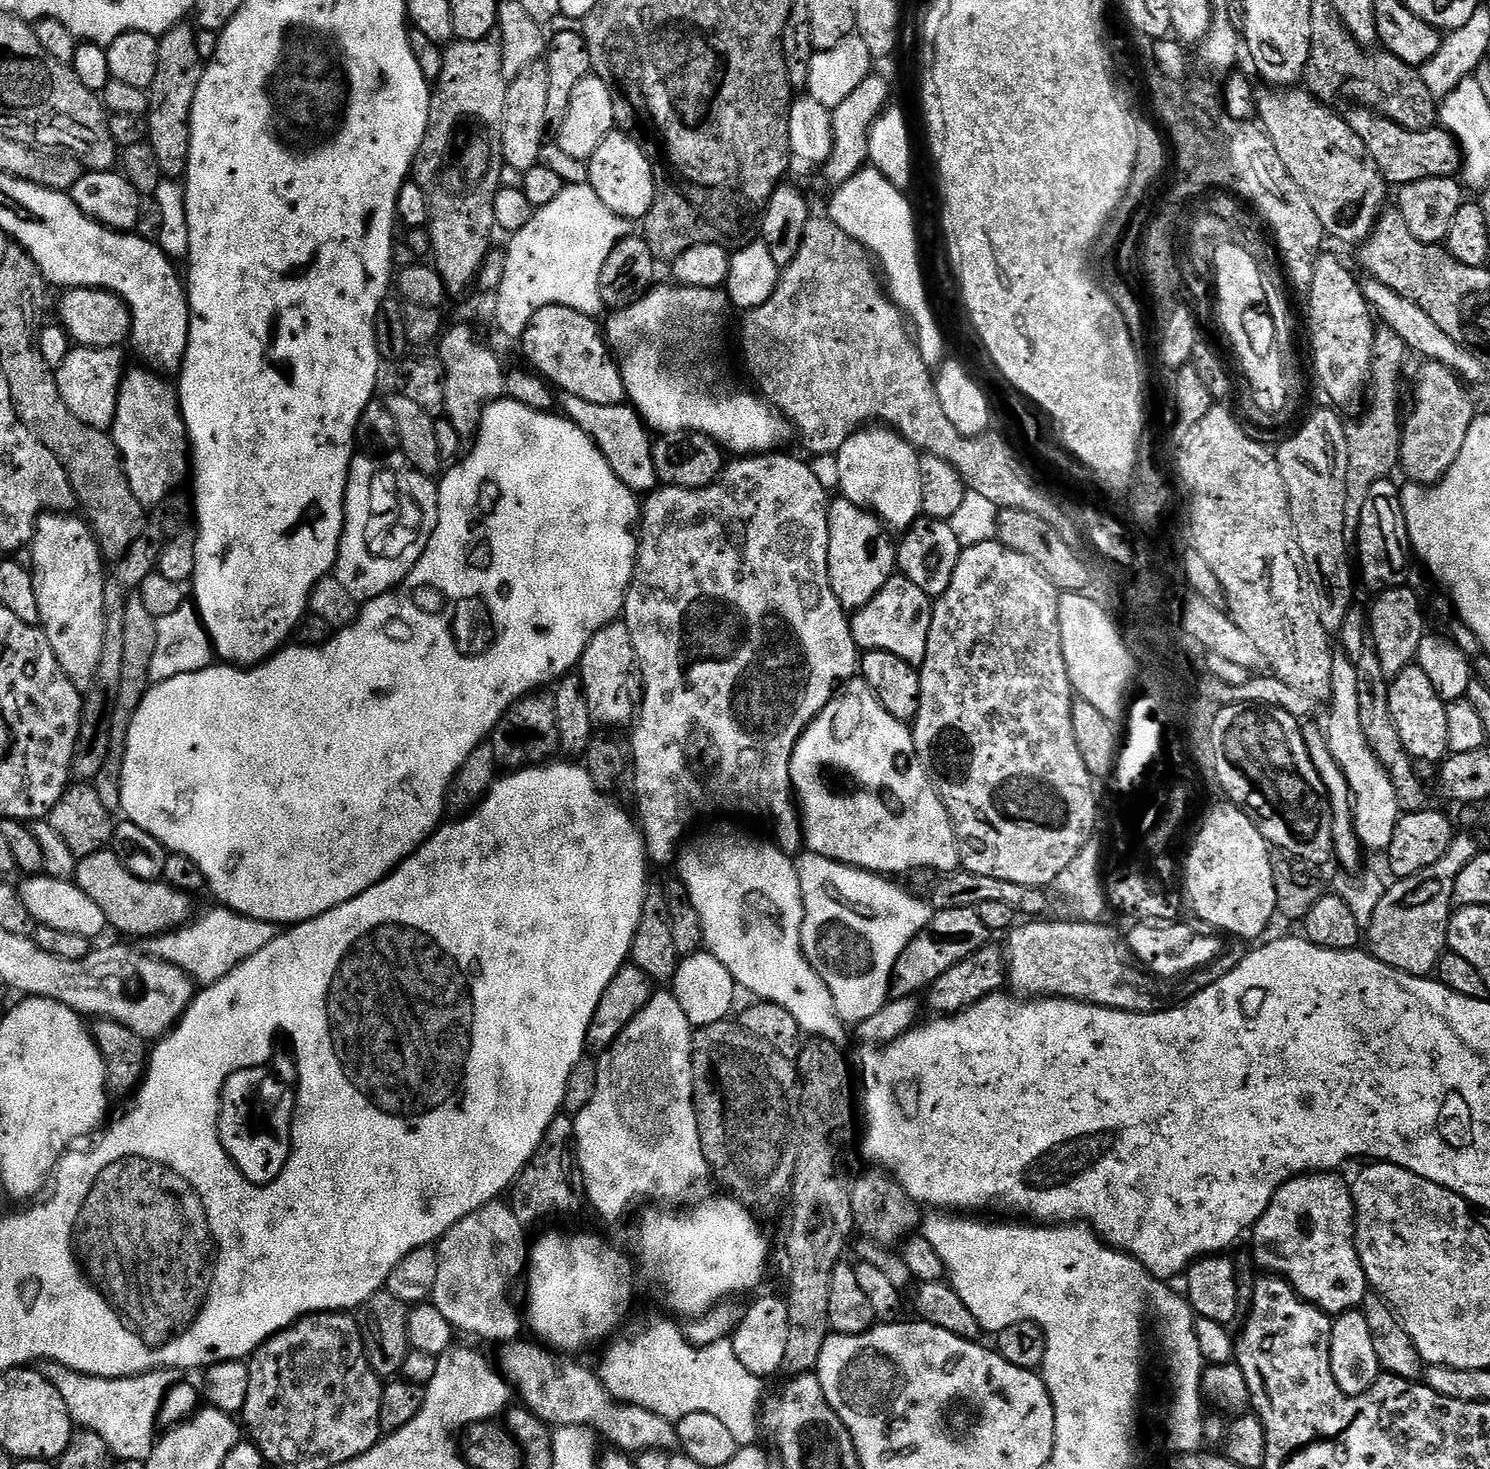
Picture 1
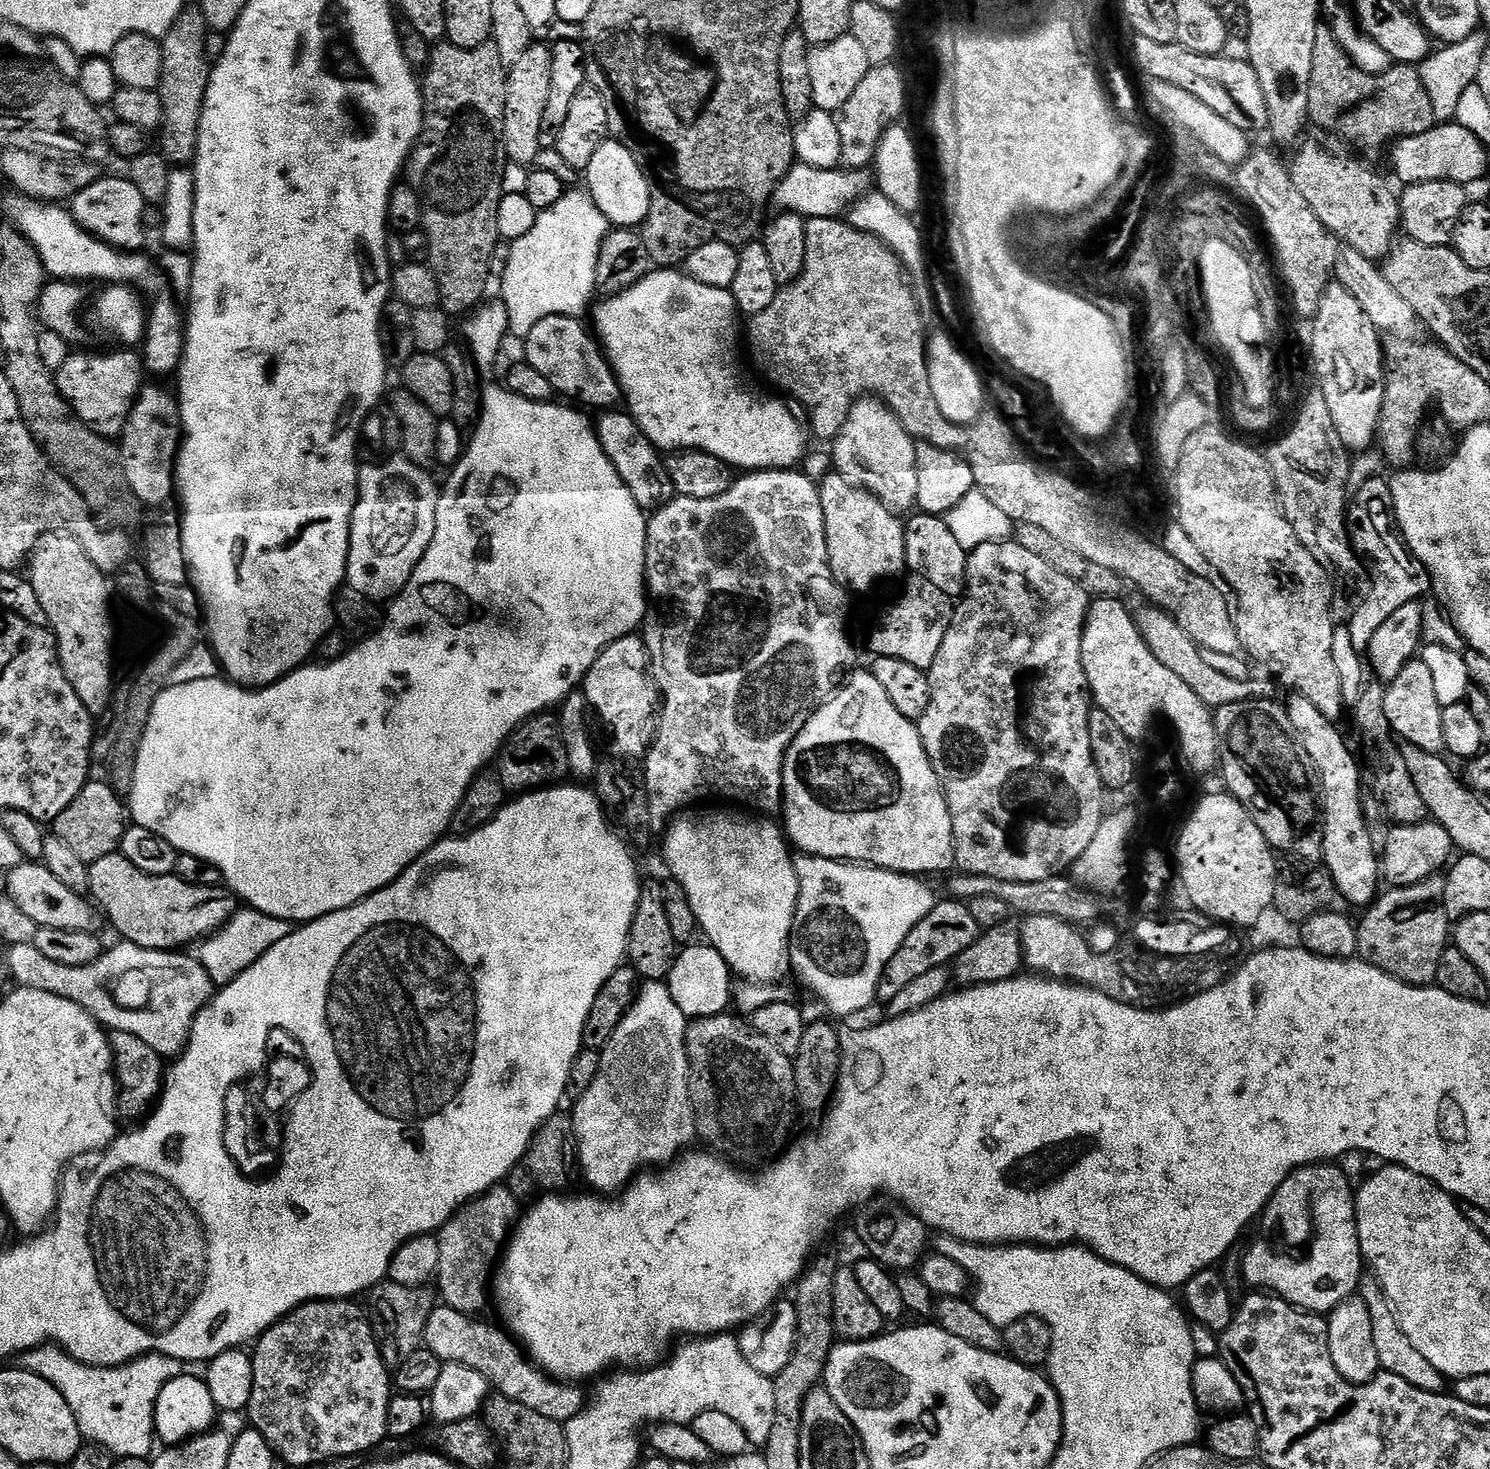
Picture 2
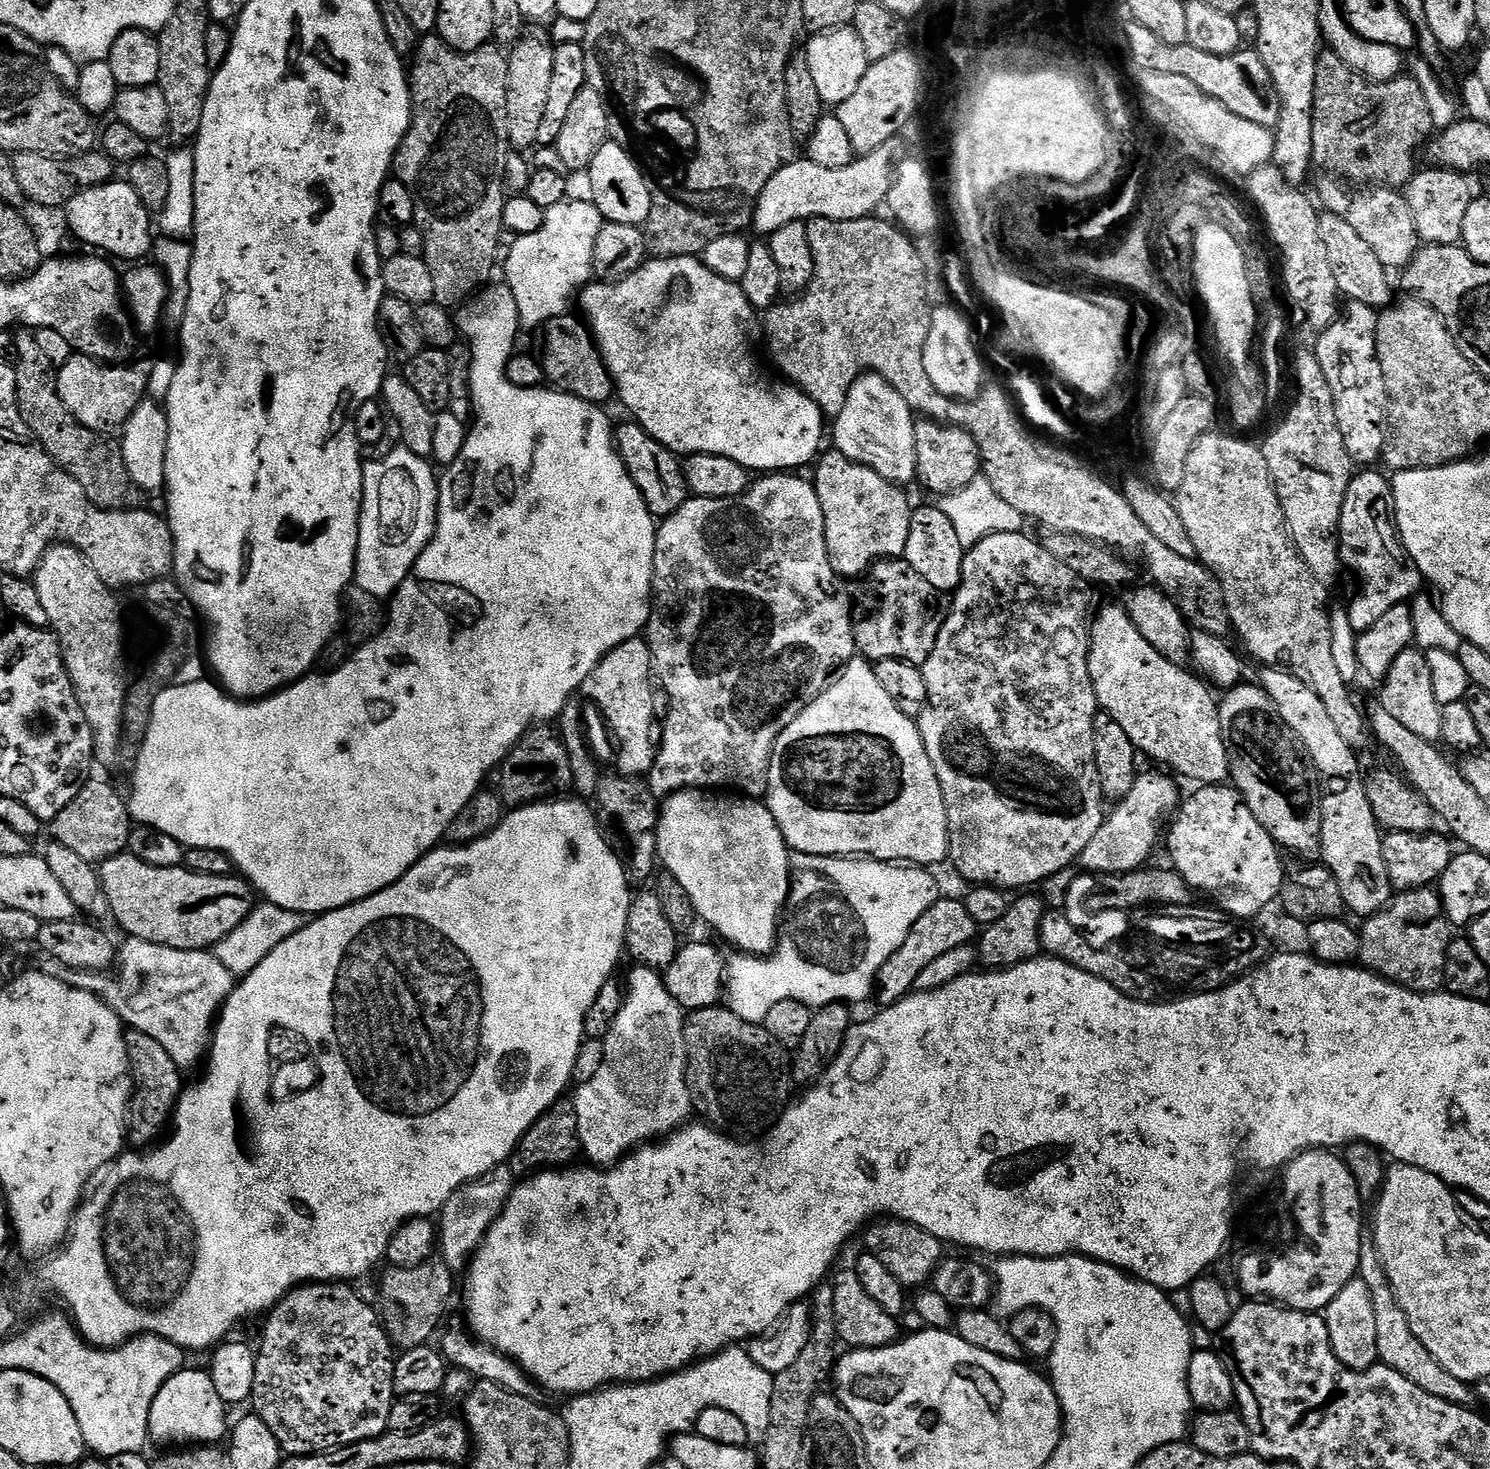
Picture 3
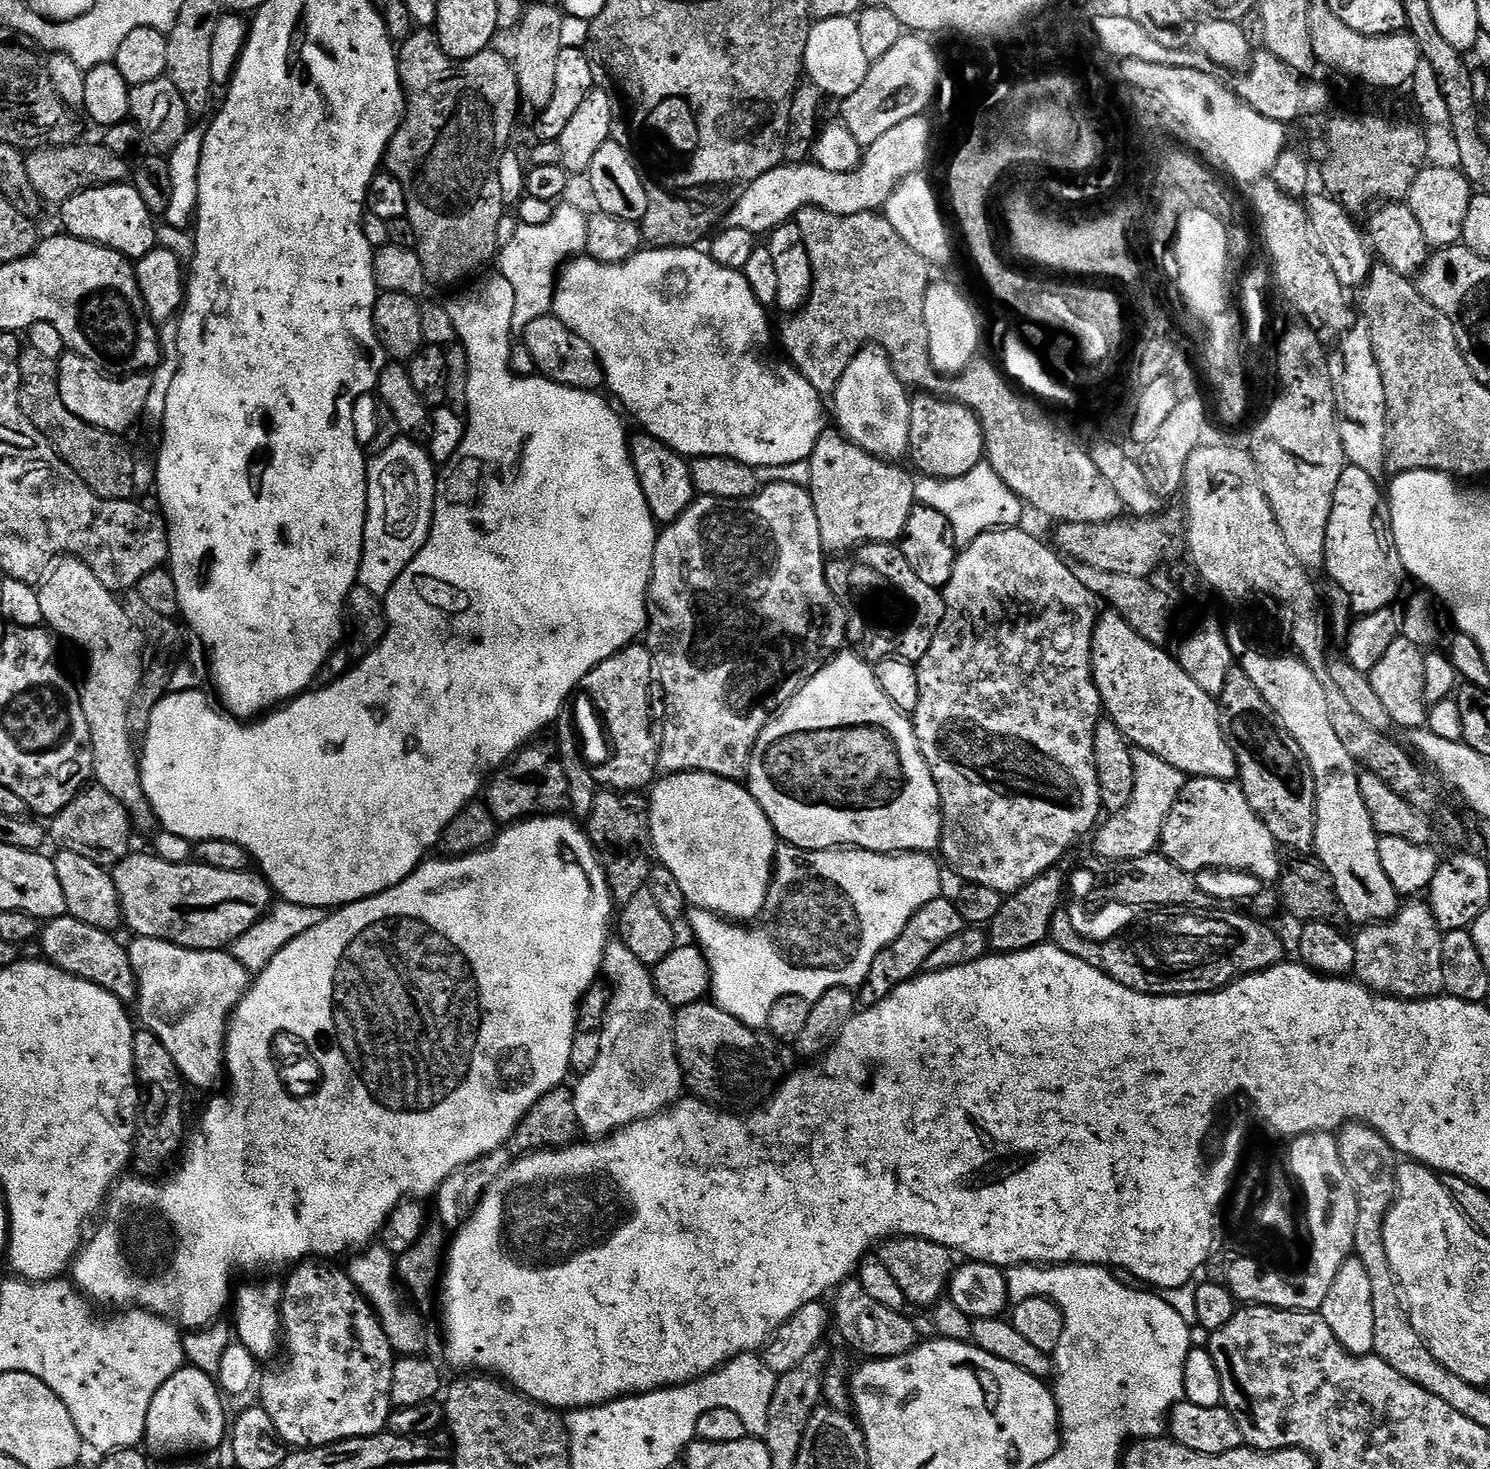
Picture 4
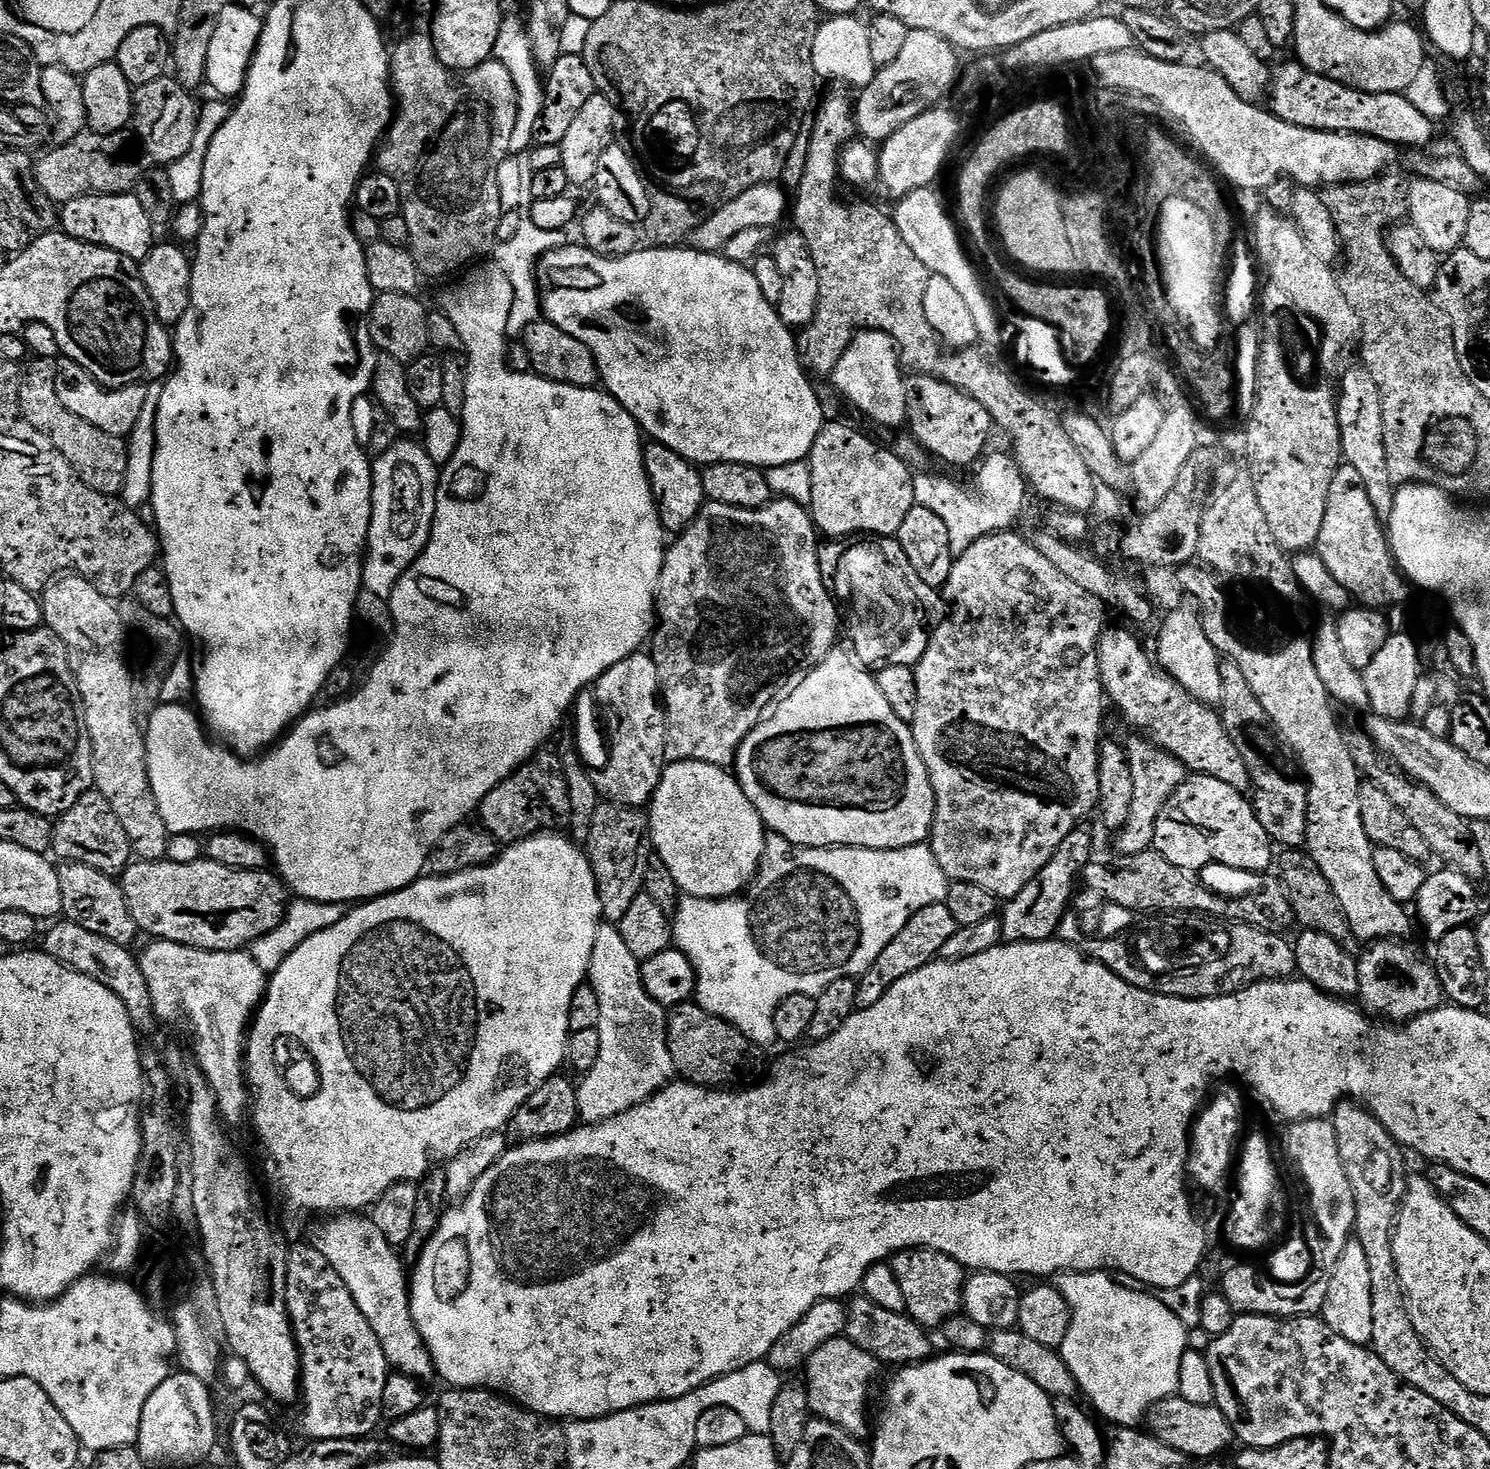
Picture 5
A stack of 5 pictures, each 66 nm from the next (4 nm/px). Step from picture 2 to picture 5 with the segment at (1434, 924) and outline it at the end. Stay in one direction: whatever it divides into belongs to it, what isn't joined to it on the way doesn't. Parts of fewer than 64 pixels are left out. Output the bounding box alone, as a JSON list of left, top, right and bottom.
[1356,938,1446,1022]

